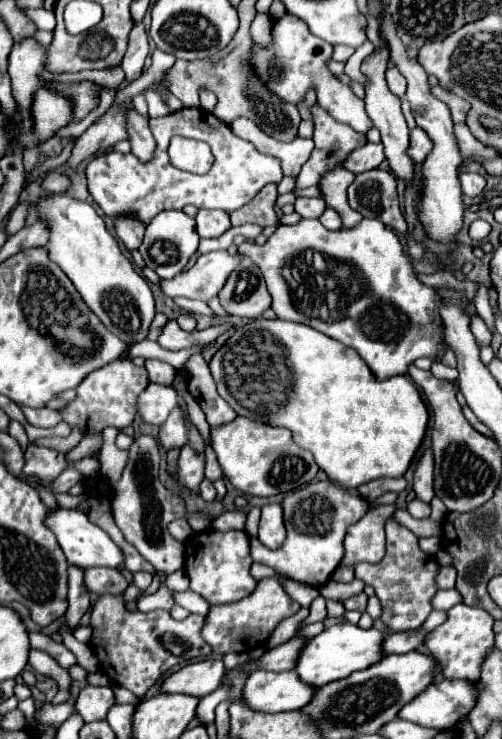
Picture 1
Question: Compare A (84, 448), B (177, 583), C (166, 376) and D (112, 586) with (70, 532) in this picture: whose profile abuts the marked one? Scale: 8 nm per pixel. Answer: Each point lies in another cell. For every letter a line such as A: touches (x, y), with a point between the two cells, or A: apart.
A: apart
B: apart
C: apart
D: touches (101, 567)

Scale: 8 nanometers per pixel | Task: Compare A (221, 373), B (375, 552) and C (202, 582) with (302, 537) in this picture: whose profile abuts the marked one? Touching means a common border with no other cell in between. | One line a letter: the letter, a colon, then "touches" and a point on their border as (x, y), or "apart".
A: touches (341, 486)
B: touches (345, 535)
C: touches (249, 552)

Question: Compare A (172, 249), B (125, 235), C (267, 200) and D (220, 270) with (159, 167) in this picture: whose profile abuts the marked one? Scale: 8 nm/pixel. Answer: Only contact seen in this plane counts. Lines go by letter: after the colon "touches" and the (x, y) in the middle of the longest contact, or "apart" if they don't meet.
A: touches (161, 211)
B: touches (133, 218)
C: touches (254, 196)
D: apart

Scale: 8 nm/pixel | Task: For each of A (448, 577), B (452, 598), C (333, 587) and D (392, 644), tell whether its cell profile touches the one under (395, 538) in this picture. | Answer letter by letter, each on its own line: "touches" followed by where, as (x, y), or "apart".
A: touches (434, 578)
B: touches (430, 600)
C: touches (360, 579)
D: touches (404, 630)

